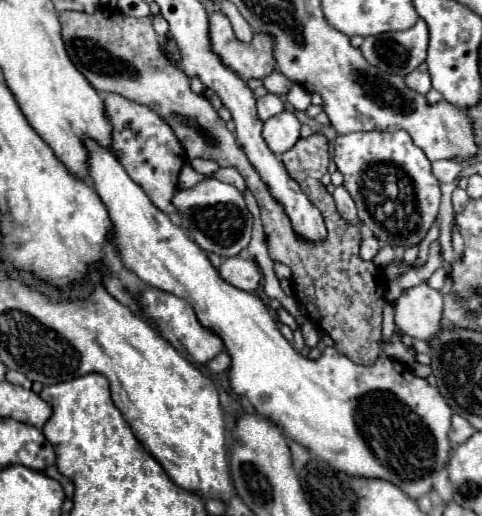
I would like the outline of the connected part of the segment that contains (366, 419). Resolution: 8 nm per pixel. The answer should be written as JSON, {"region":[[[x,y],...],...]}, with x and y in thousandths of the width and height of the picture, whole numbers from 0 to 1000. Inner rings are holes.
{"region":[[[180,267],[172,279],[185,298],[185,341],[193,349],[197,372],[205,376],[210,391],[226,411],[230,473],[239,477],[251,508],[297,547],[388,581],[400,593],[417,632],[446,643],[463,659],[467,678],[479,694],[479,756],[496,767],[508,767],[525,783],[533,802],[575,822],[595,849],[604,845],[612,857],[641,868],[654,884],[695,903],[695,911],[712,911],[728,922],[807,930],[853,965],[882,961],[894,950],[902,915],[927,899],[936,872],[936,791],[927,787],[911,756],[890,748],[878,733],[861,729],[840,705],[820,702],[807,690],[786,690],[774,709],[745,709],[720,690],[703,686],[691,671],[678,671],[662,698],[629,694],[587,655],[571,616],[541,585],[541,578],[471,550],[442,519],[429,492],[413,484],[413,477],[380,450],[380,442],[363,438],[342,411],[322,403],[297,364],[263,341],[230,291],[189,267]]]}

